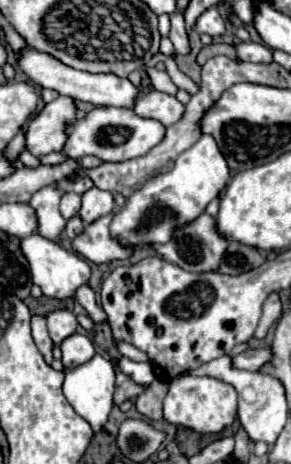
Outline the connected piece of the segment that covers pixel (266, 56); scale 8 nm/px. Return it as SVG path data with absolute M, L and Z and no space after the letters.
M238 42L236 54L242 62L272 62L272 52L268 46L258 42Z

